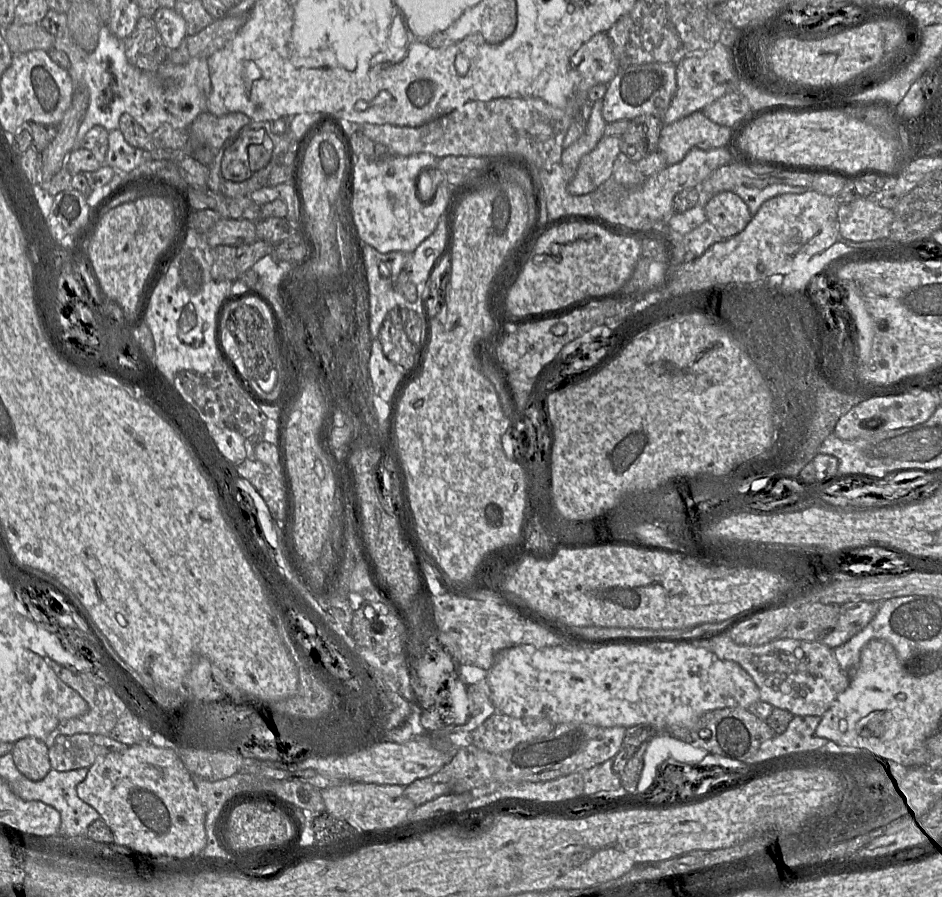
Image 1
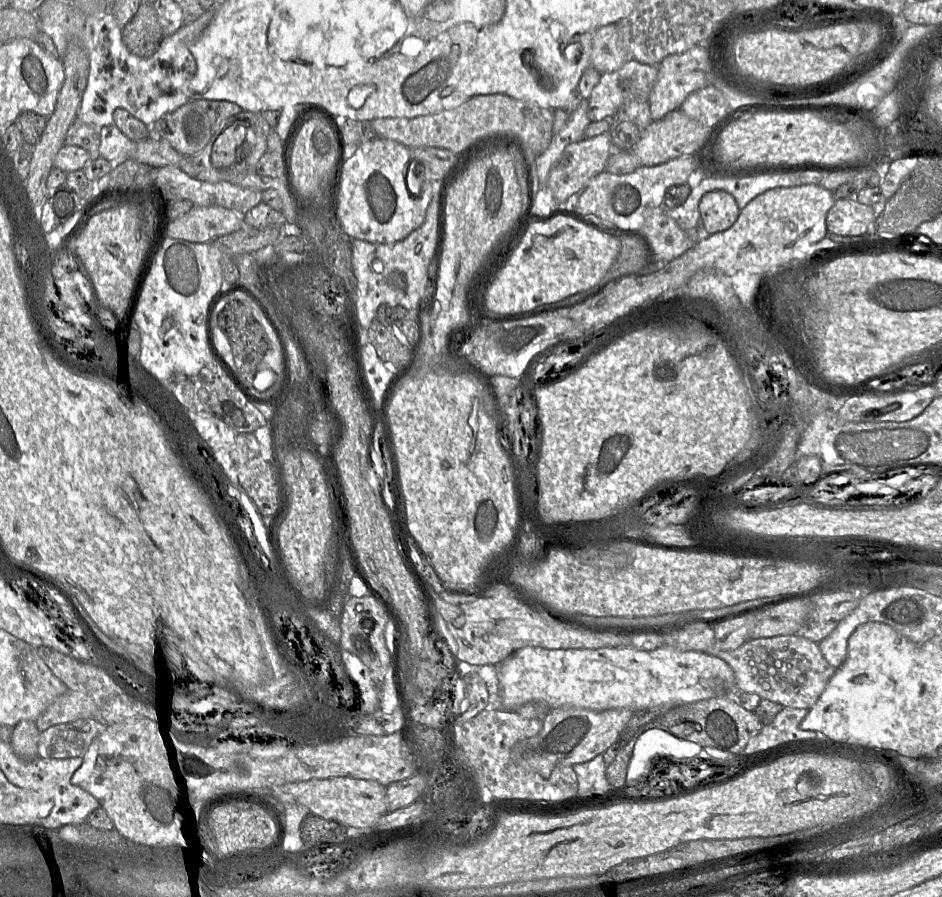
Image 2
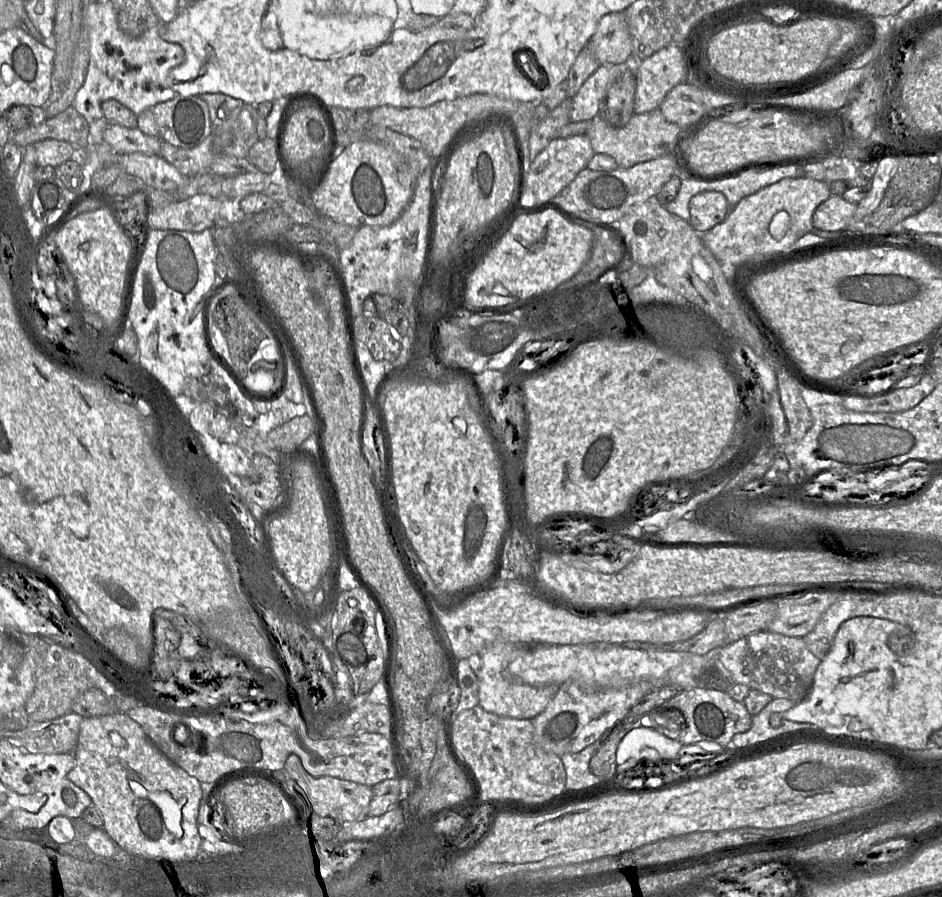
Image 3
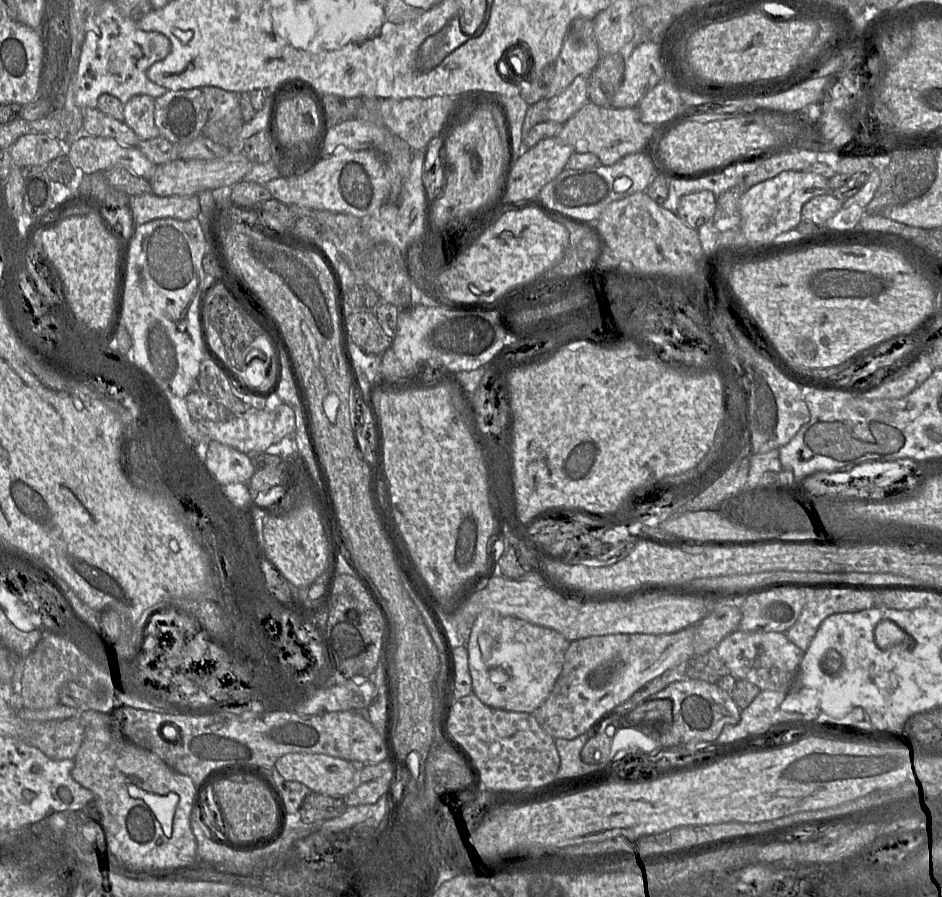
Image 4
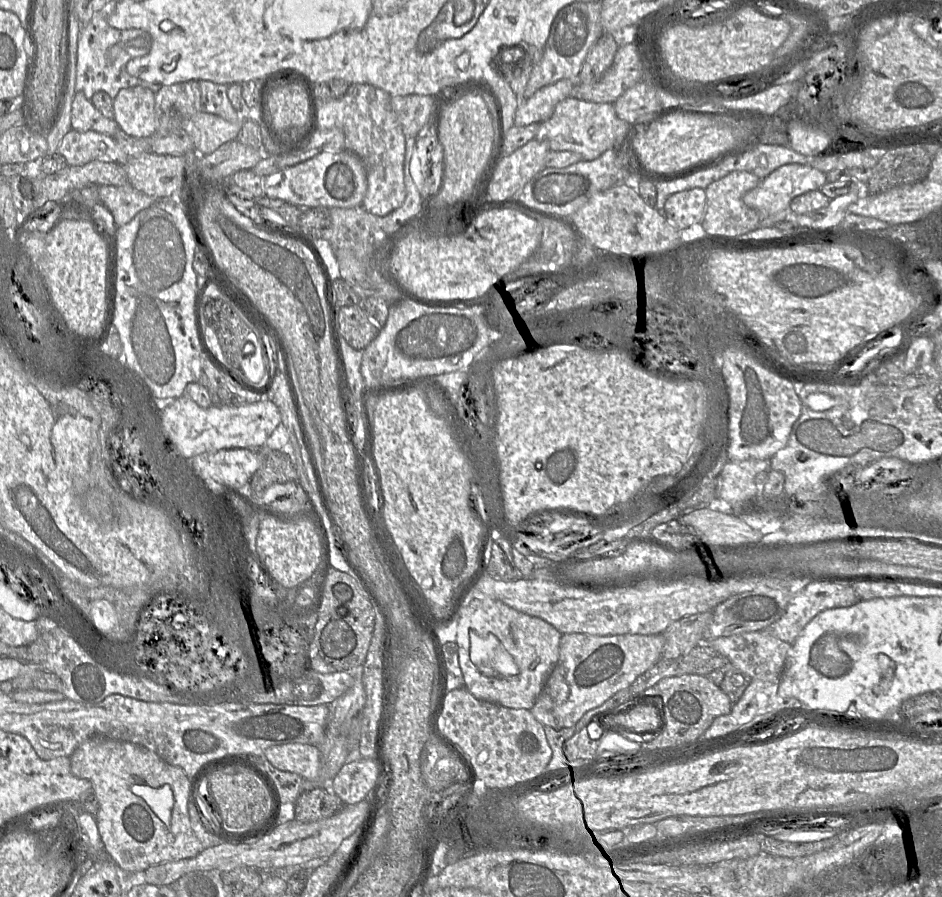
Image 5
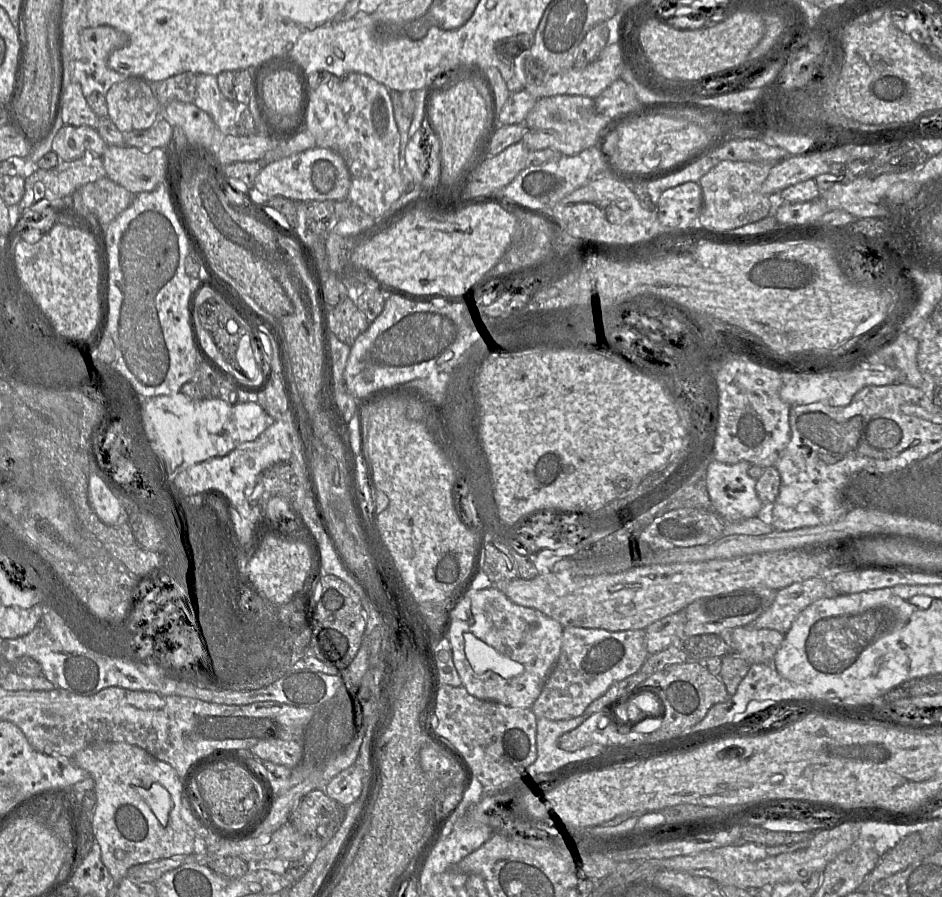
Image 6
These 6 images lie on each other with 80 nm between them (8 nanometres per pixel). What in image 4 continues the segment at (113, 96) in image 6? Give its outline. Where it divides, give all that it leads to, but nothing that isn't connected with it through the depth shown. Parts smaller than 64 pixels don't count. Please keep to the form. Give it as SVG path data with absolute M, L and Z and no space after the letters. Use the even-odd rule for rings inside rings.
M136 95L123 104L124 123L140 140L161 137L155 123L155 99L148 95Z

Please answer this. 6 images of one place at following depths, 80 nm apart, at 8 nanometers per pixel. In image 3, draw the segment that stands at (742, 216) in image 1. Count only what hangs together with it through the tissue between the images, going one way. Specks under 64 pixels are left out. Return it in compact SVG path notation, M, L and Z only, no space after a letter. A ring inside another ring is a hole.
M705 191L693 196L689 202L689 224L699 234L705 233L723 222L731 210L725 195L717 191Z

